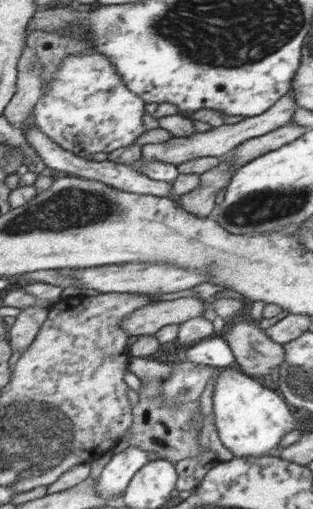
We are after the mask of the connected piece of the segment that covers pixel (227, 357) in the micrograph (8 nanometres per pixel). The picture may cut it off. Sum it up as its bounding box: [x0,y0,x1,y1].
[184,335,236,369]

